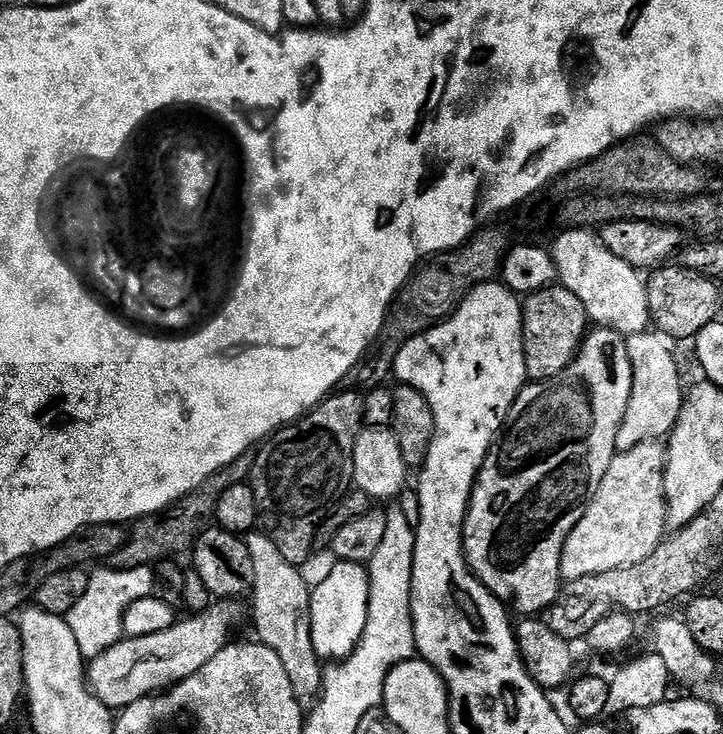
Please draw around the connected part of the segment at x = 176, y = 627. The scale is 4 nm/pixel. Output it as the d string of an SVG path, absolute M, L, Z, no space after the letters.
M232 598L213 602L205 612L189 615L189 620L177 619L170 630L162 634L146 634L146 638L123 638L116 645L90 660L86 668L86 683L104 705L123 710L142 698L167 690L193 676L214 654L233 639L232 627L246 616L246 608Z

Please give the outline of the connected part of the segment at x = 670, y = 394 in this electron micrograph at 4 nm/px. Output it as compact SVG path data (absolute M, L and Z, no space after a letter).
M647 330L626 338L631 369L634 370L634 386L631 387L626 418L623 419L616 439L617 451L632 449L649 438L667 437L677 424L683 408L686 392L682 388L678 364L671 350L664 344L663 337L654 334Z

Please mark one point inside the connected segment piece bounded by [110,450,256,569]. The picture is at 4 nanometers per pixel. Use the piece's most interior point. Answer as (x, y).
(175, 529)

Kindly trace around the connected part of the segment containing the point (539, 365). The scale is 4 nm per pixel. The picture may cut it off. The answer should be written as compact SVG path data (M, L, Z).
M563 286L543 288L523 301L524 309L524 361L528 371L528 380L549 380L576 356L581 342L590 331L590 319L587 308L579 300L577 294Z

